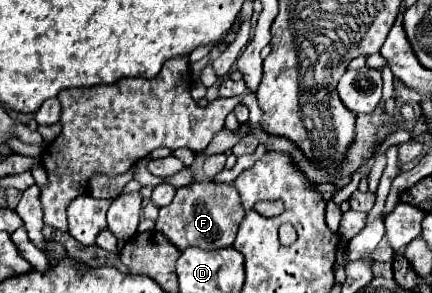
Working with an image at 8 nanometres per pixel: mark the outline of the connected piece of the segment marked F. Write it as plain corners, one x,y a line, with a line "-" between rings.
205,181
177,189
177,195
171,201
171,205
159,209
155,229
161,231
181,251
187,247
219,249
233,245
243,217
245,217
245,209
233,185

